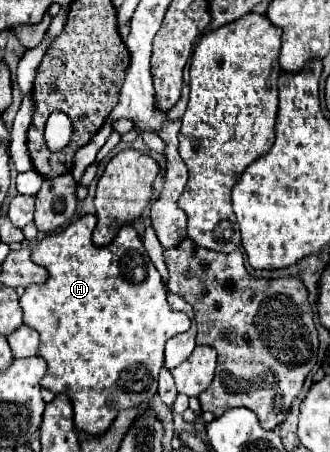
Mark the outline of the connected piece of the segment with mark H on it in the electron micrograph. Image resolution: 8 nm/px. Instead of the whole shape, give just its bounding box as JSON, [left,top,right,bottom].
[19,214,191,435]

